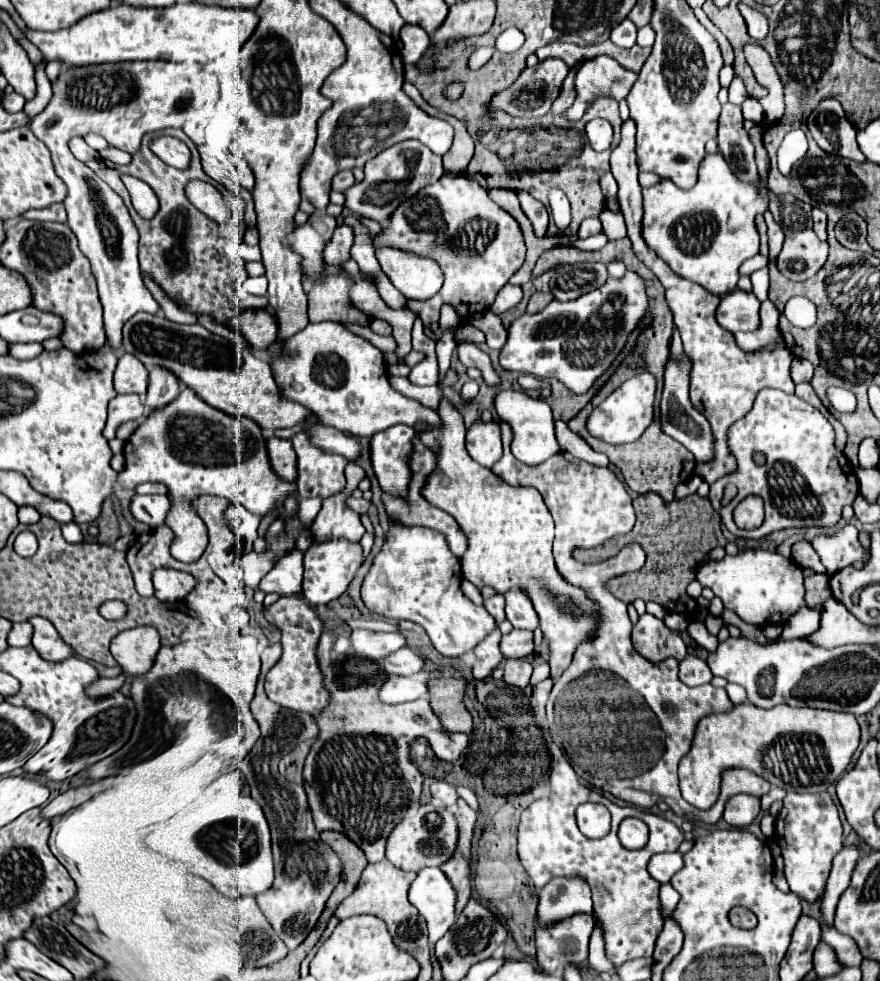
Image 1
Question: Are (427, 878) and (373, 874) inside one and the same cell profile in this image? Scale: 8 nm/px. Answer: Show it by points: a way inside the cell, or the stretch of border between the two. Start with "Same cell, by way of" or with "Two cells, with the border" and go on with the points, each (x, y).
Two cells, with the border (415, 872), (415, 879), (409, 886), (408, 901), (416, 907), (418, 913), (426, 920), (429, 946), (432, 949)

